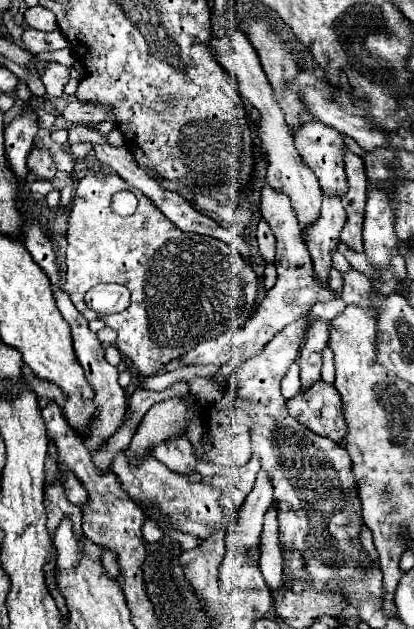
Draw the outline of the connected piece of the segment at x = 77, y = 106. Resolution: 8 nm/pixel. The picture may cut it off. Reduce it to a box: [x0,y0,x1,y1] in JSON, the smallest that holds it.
[60,100,108,124]

